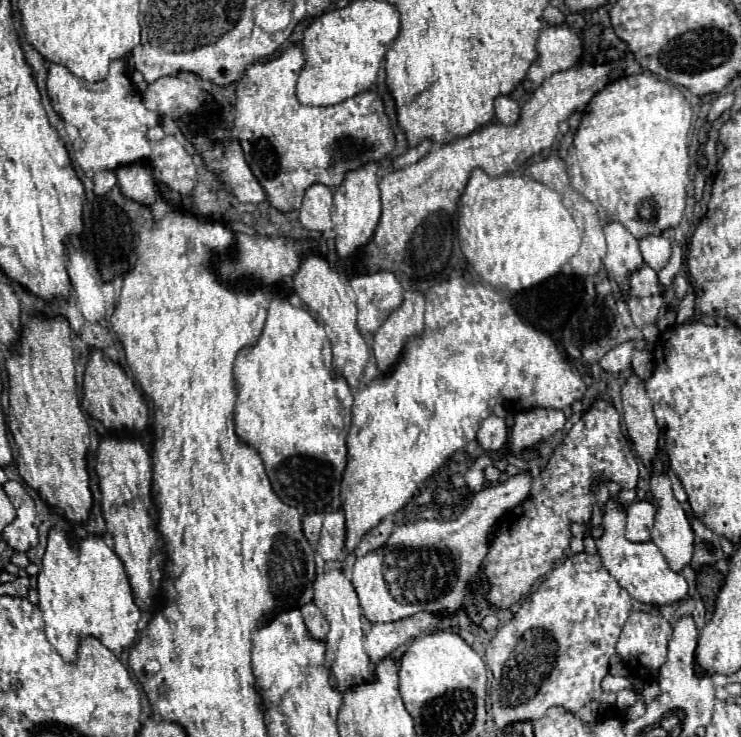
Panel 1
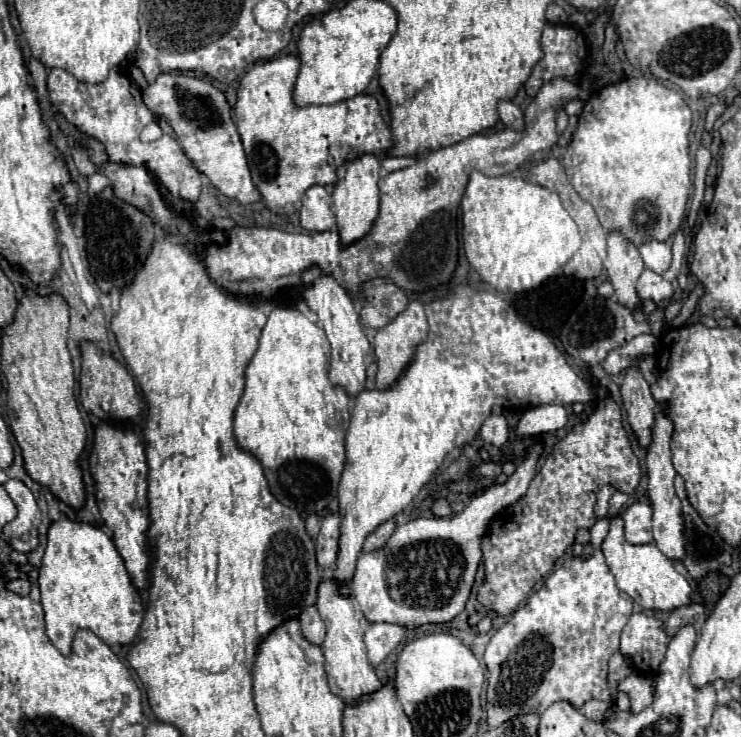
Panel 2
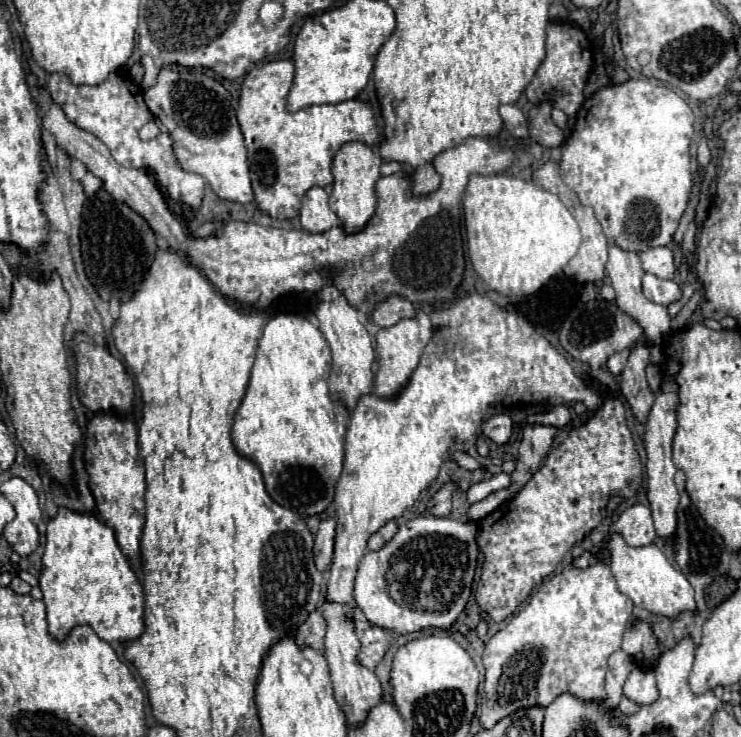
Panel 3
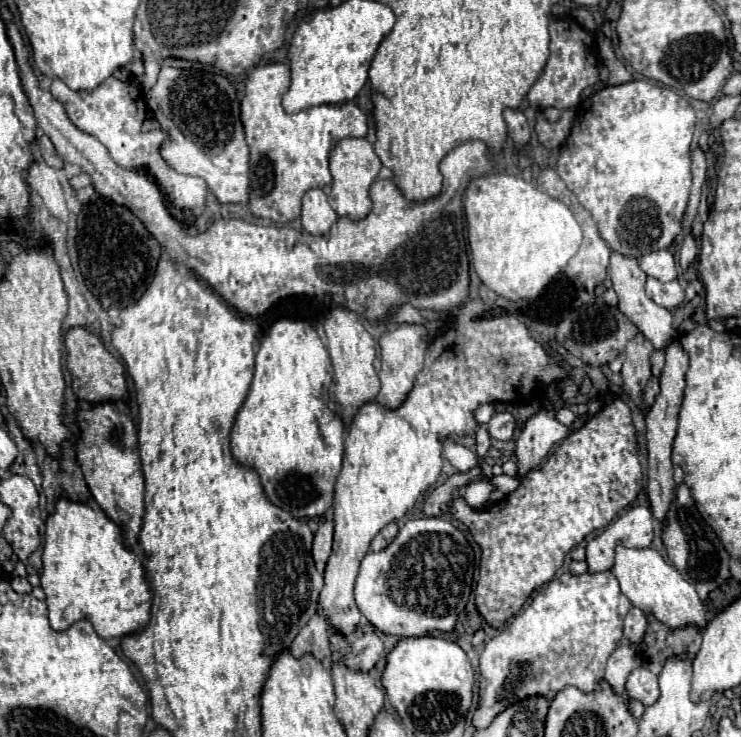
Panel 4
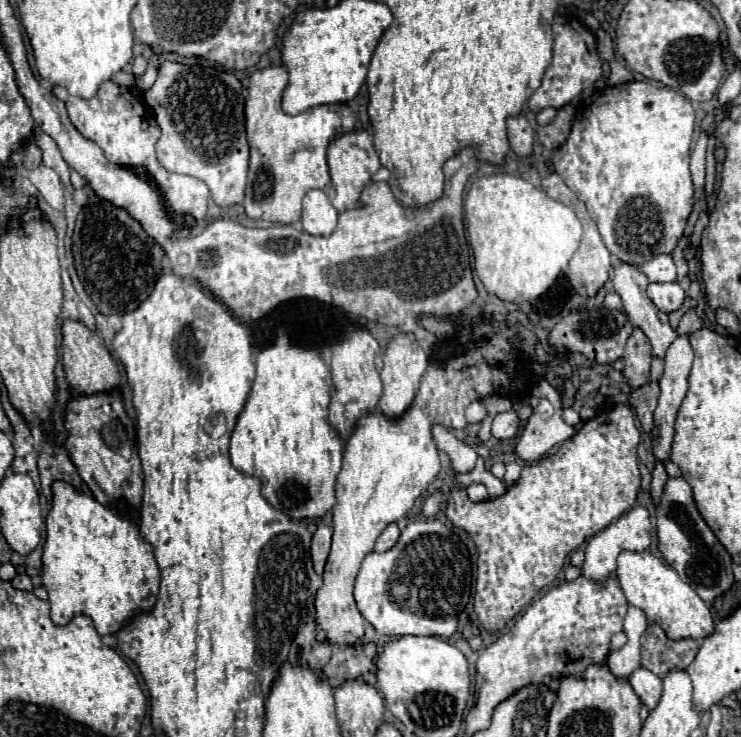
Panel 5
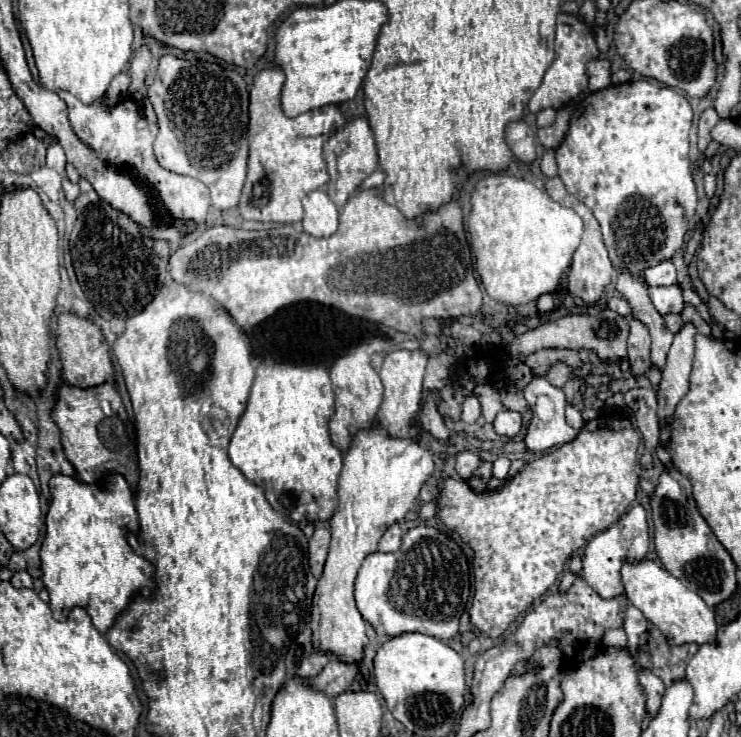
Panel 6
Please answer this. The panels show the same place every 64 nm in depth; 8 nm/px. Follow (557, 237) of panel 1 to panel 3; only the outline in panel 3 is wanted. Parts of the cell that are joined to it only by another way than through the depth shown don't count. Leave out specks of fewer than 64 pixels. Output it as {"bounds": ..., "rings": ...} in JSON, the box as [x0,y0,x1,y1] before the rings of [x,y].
{"bounds":[462,173,582,296],"rings":[[[510,173],[498,176],[472,174],[462,204],[470,262],[476,274],[498,294],[528,296],[538,292],[552,276],[556,276],[568,264],[568,260],[578,252],[578,246],[582,242],[580,228],[574,216],[556,194],[522,178],[510,176]]]}

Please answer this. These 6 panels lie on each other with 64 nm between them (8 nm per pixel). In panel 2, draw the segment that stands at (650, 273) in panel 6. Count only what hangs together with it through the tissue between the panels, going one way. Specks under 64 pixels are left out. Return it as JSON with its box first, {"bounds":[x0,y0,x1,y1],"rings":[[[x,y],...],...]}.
{"bounds":[638,240,672,274],"rings":[[[650,240],[650,242],[644,242],[638,250],[640,250],[640,256],[644,260],[644,266],[654,270],[656,274],[662,274],[670,266],[670,260],[672,260],[670,242]]]}

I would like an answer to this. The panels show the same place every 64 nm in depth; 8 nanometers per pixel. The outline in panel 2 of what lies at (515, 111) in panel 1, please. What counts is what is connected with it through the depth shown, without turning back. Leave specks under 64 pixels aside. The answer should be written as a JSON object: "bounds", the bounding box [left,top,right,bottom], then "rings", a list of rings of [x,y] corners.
{"bounds":[498,100,524,130],"rings":[[[500,100],[498,102],[498,114],[500,114],[500,122],[512,130],[522,130],[524,126],[524,114],[522,110],[510,102],[510,100]]]}

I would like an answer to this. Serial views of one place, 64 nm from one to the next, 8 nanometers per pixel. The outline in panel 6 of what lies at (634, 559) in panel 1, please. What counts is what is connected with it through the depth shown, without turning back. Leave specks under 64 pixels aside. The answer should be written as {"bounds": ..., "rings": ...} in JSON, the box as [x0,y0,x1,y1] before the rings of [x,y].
{"bounds":[620,558,716,644],"rings":[[[644,558],[640,562],[624,562],[620,572],[622,572],[622,584],[628,602],[634,604],[646,616],[646,620],[650,620],[656,628],[660,628],[670,644],[714,642],[716,638],[714,612],[704,604],[704,600],[696,592],[688,590],[664,566]]]}

